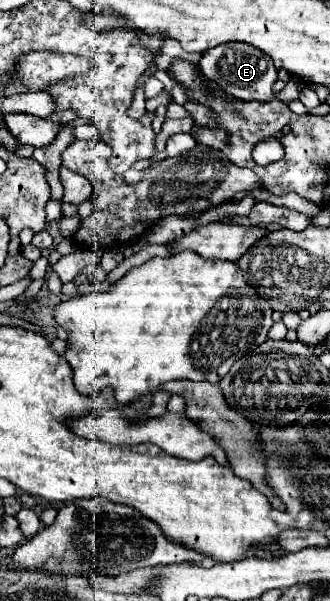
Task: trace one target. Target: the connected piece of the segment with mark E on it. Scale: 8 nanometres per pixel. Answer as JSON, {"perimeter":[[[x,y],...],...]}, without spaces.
{"perimeter":[[[222,43],[212,47],[210,51],[202,53],[202,59],[198,61],[198,67],[204,77],[216,81],[228,95],[240,99],[240,101],[260,101],[268,103],[272,101],[272,83],[278,79],[278,71],[264,55],[264,51],[248,45],[248,43]]]}

